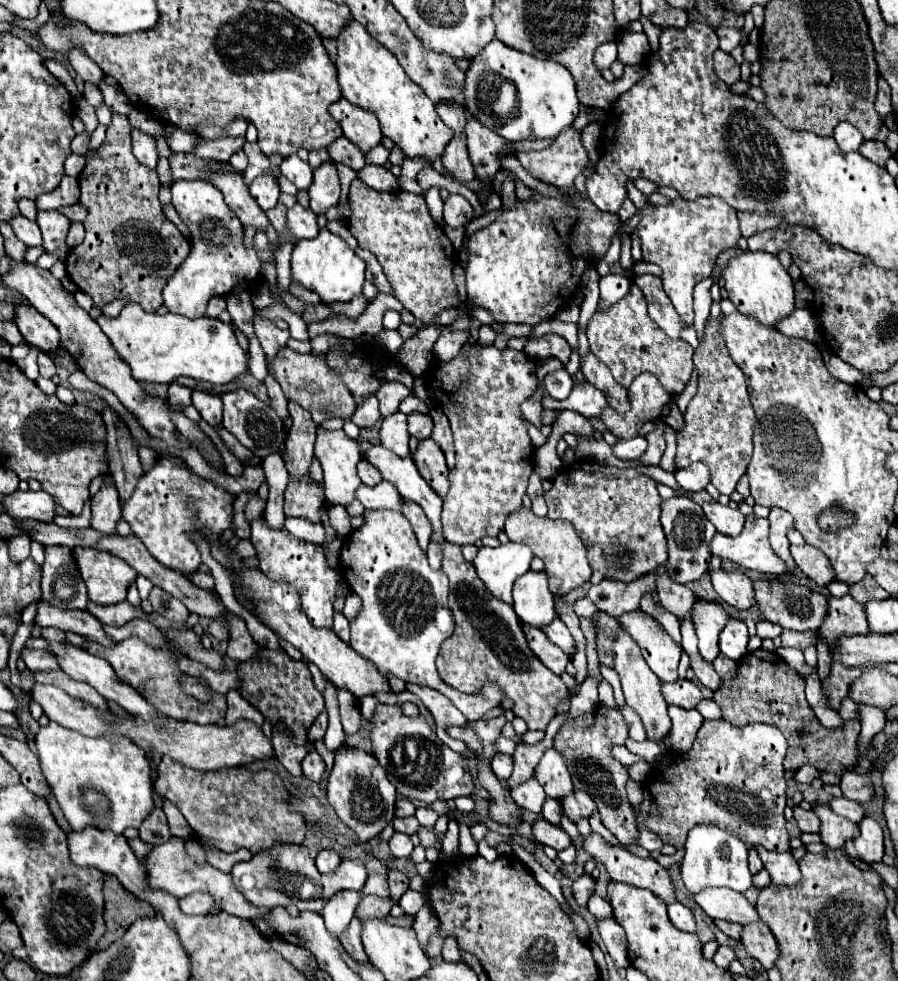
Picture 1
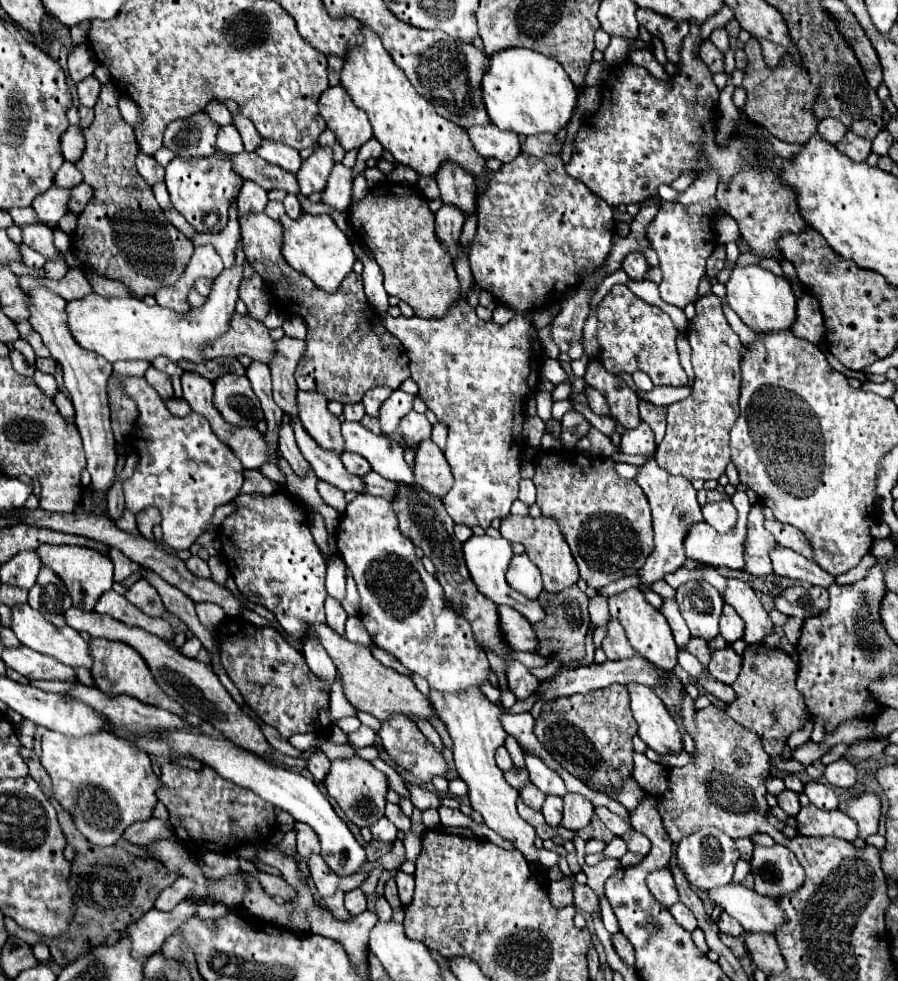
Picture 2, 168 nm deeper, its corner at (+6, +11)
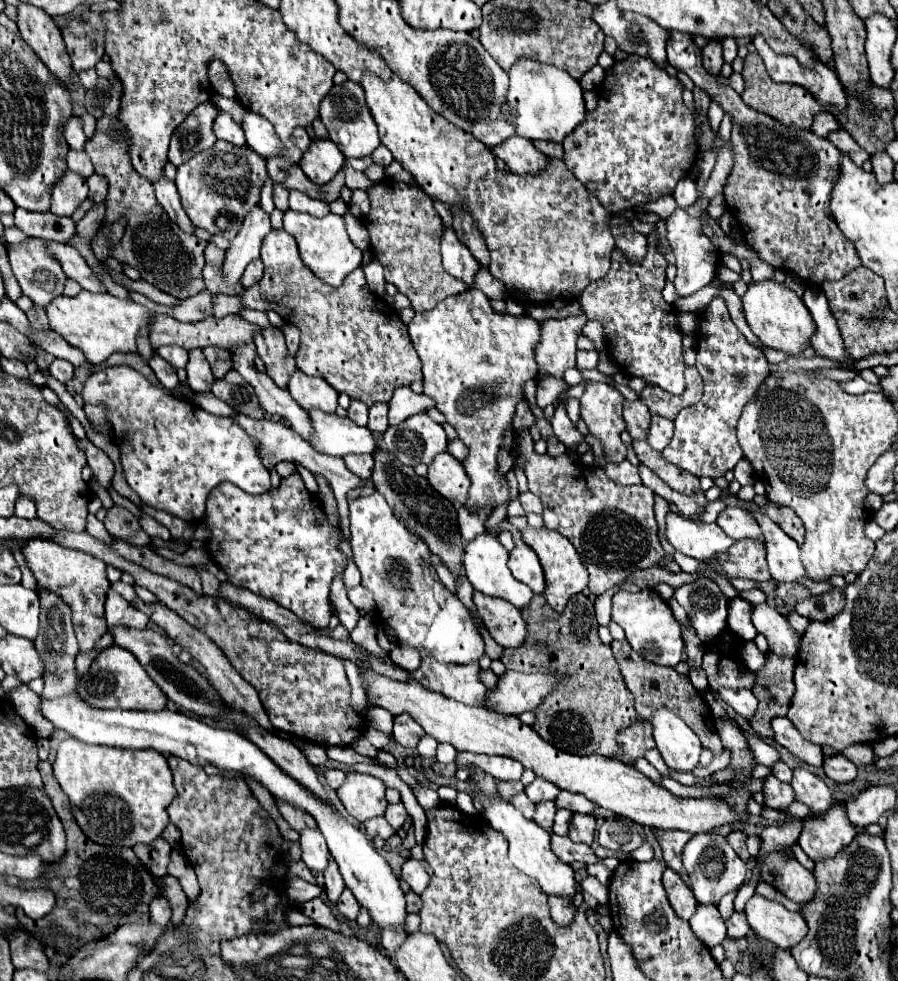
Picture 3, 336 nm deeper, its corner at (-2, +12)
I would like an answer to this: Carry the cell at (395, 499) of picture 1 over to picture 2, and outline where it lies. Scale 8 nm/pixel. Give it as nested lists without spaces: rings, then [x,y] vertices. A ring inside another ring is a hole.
[[[290,415],[290,427],[294,429],[294,437],[296,437],[296,445],[302,451],[302,455],[306,457],[306,461],[312,465],[314,473],[318,475],[318,479],[342,489],[342,491],[356,491],[362,493],[362,479],[348,473],[340,461],[340,455],[336,451],[328,451],[322,449],[302,427],[300,421],[296,421],[296,417]]]

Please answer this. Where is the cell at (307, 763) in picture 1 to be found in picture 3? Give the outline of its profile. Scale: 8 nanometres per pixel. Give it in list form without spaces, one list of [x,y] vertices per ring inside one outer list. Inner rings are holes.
[[[328,768],[328,770],[324,772],[324,776],[326,776],[328,786],[330,786],[330,788],[334,788],[334,790],[338,790],[338,788],[342,786],[344,778],[346,778],[346,774],[344,774],[342,770],[338,770],[338,768]]]

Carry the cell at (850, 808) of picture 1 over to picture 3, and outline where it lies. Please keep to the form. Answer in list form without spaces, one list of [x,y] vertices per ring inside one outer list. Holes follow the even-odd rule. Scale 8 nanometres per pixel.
[[[804,768],[794,770],[794,778],[790,784],[796,792],[796,800],[804,802],[812,808],[812,812],[826,812],[832,806],[832,790],[826,782]]]

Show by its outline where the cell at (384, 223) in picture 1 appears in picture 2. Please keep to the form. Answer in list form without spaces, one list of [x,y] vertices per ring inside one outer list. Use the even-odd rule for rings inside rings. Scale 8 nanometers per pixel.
[[[392,185],[388,193],[372,191],[362,201],[350,205],[350,223],[380,265],[388,295],[408,303],[418,317],[442,317],[448,305],[460,297],[454,263],[434,237],[434,213],[418,189],[416,195],[400,185]]]

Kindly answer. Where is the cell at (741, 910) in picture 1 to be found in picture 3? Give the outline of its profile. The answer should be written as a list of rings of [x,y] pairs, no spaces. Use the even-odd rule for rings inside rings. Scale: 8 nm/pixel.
[[[754,894],[748,900],[744,912],[748,916],[750,928],[760,938],[770,940],[772,944],[786,950],[798,944],[808,932],[808,926],[798,912],[790,912],[784,908],[784,904],[768,900],[760,894]]]

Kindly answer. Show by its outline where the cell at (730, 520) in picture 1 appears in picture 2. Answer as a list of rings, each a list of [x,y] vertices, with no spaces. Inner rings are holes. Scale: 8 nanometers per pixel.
[[[718,501],[718,503],[708,503],[702,507],[704,521],[714,527],[718,533],[728,533],[734,529],[738,513],[732,501]]]

